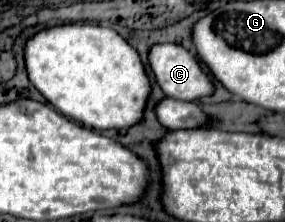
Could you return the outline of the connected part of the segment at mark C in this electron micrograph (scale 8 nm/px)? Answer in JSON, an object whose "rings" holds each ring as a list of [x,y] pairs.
{"rings":[[[156,43],[148,51],[154,79],[166,97],[194,101],[212,93],[212,83],[190,51],[174,43]]]}

